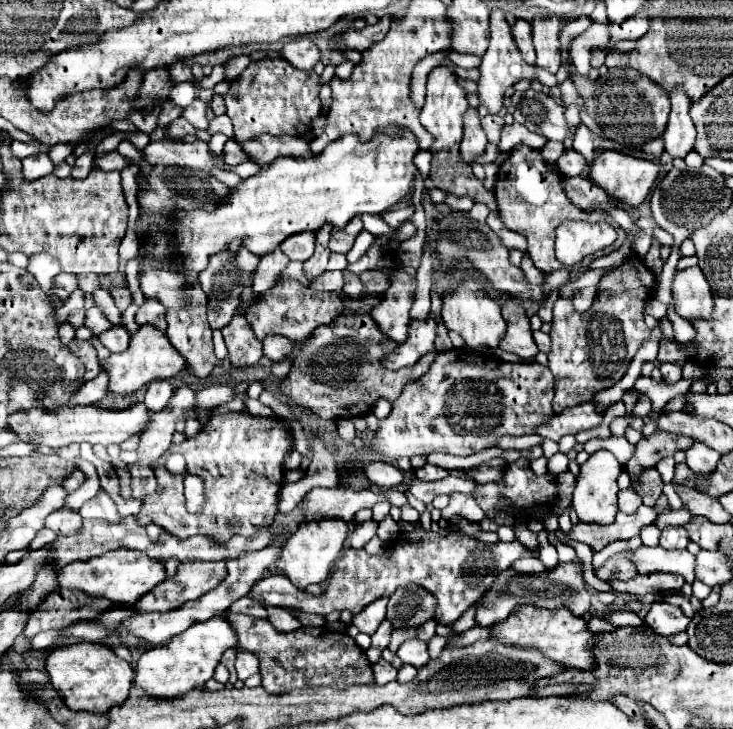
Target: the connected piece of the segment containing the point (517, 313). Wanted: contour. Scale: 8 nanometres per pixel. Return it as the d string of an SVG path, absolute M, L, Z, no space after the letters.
M514 299L502 301L502 317L506 321L506 333L500 339L500 347L508 353L516 353L522 359L532 359L538 353L538 347L532 339L532 329L524 307Z

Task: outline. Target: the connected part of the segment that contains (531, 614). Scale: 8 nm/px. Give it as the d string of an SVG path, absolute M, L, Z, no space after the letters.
M518 605L508 619L498 621L490 627L490 639L496 639L504 645L516 645L520 649L536 649L544 653L552 661L560 661L568 669L588 671L594 667L594 657L586 649L590 639L590 631L586 629L586 621L582 617L574 617L568 609L540 609L534 605Z

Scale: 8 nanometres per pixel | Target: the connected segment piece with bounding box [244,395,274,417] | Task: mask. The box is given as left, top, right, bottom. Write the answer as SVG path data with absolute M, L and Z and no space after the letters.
M244 395L244 403L246 403L246 409L248 409L252 415L266 415L266 417L274 415L270 407L266 407L266 405L260 403L260 399L252 399L252 397Z

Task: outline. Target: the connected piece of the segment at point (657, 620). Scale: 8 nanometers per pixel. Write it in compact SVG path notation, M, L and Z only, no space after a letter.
M654 603L650 613L646 615L644 623L652 627L660 635L674 635L680 631L686 631L690 619L682 613L680 607L674 607L670 603Z

